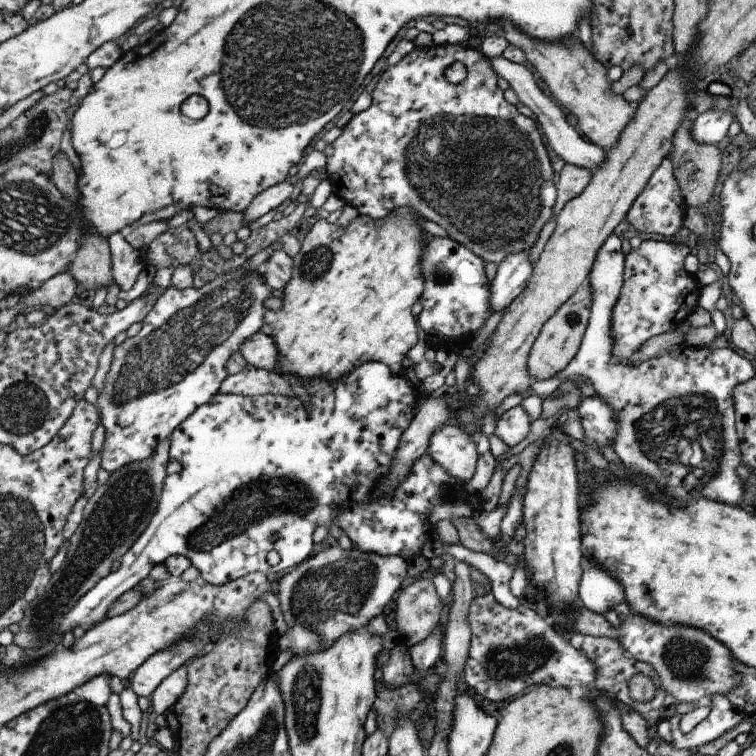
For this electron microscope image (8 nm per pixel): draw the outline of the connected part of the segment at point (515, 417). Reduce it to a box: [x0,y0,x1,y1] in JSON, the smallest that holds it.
[496,405,531,448]

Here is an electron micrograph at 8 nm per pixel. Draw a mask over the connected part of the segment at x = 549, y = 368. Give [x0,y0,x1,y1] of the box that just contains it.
[529,284,592,380]

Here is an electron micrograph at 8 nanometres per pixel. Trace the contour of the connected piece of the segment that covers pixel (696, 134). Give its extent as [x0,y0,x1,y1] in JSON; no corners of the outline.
[692,112,735,144]

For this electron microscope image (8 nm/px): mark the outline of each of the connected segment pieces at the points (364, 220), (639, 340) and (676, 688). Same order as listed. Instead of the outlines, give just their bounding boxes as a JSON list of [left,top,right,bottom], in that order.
[[270,208,428,382],[612,240,701,362],[617,612,742,704]]

